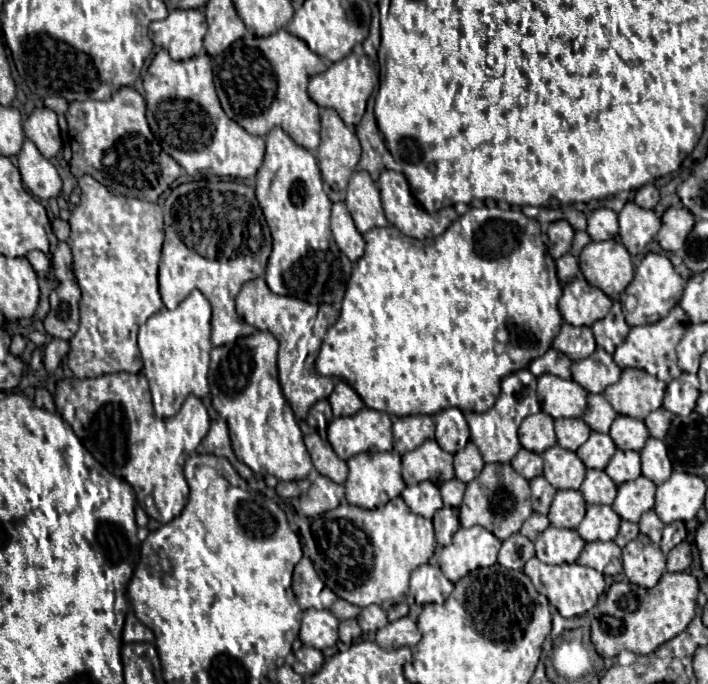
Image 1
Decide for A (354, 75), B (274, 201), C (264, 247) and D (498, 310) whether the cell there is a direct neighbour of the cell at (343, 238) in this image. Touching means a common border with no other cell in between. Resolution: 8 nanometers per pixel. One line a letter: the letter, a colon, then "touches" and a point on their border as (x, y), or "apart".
A: apart
B: touches (333, 236)
C: apart
D: touches (363, 250)

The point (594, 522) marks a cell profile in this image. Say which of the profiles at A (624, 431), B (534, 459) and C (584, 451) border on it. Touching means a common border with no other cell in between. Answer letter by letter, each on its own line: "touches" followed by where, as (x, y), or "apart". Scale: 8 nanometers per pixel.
A: apart
B: apart
C: apart

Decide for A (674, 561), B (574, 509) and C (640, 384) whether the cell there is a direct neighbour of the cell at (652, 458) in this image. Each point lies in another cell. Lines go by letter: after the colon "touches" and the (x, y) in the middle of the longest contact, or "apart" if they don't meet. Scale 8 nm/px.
A: apart
B: apart
C: apart

